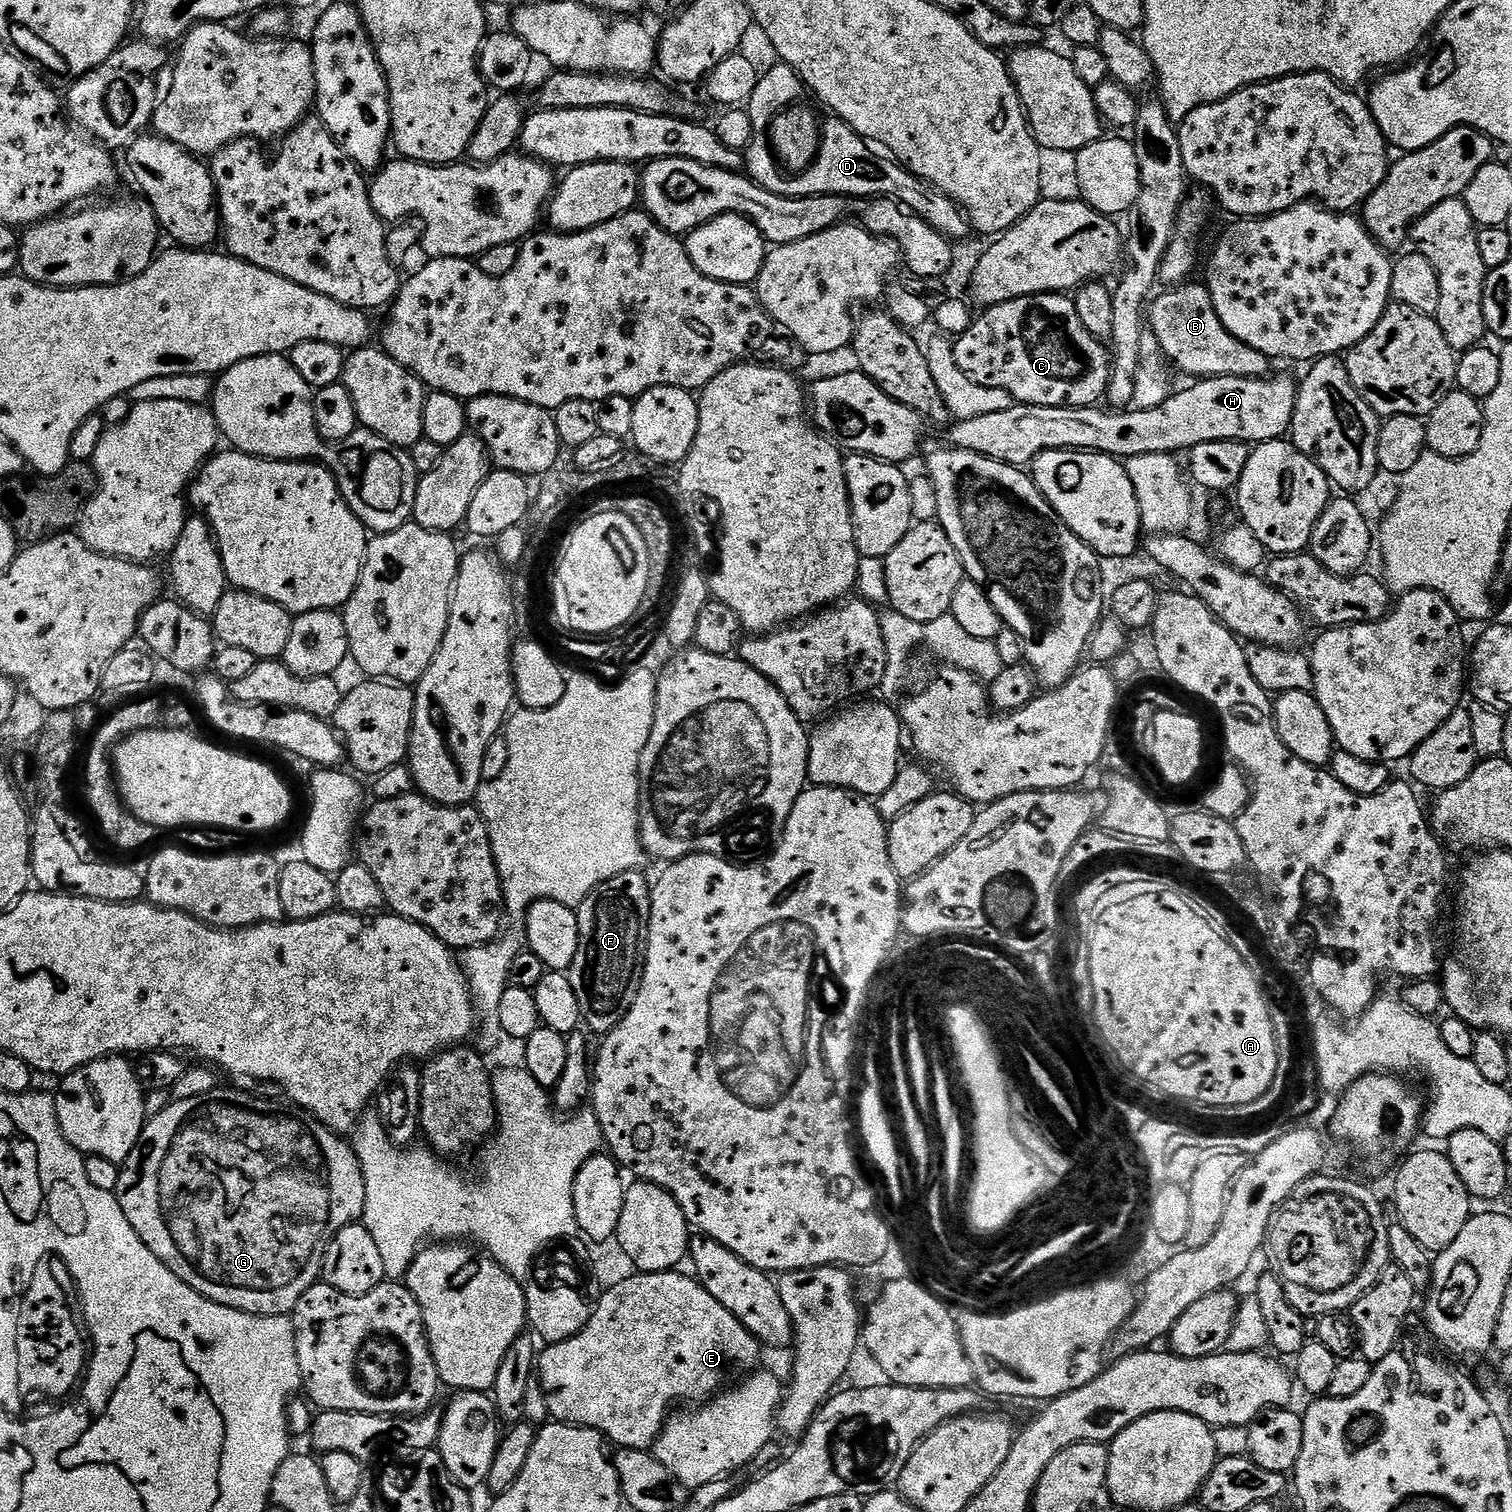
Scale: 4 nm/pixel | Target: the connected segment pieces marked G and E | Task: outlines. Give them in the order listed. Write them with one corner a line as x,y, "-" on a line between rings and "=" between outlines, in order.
217,1086
210,1094
172,1100
157,1117
149,1119
134,1150
120,1165
115,1193
122,1206
122,1214
126,1214
138,1238
142,1238
142,1242
146,1242
152,1253
171,1272
178,1274
182,1282
222,1306
259,1316
288,1316
295,1310
298,1298
302,1298
302,1294
306,1294
306,1290
310,1290
310,1286
321,1279
324,1255
334,1234
338,1234
338,1230
347,1224
357,1223
363,1217
366,1206
366,1182
360,1159
343,1135
331,1132
321,1120
303,1108
288,1107
275,1099
253,1096
250,1092
241,1092
239,1088
231,1086
=
680,1270
671,1272
637,1271
635,1275
628,1277
624,1282
619,1282
613,1288
603,1289
599,1293
596,1309
592,1311
590,1322
586,1322
586,1326
582,1326
582,1330
578,1330
578,1334
574,1334
557,1344
547,1345
543,1349
545,1352
539,1353
538,1379
546,1394
548,1415
553,1421
561,1424
576,1424
579,1428
596,1428
599,1432
603,1432
611,1443
613,1440
617,1449
643,1448
648,1450
655,1445
657,1438
660,1437
664,1421
670,1415
668,1407
671,1404
676,1404
679,1400
707,1402
729,1383
727,1380
731,1376
744,1378
757,1371
758,1365
756,1363
759,1362
760,1351
762,1351
760,1341
754,1338
754,1334
750,1334
750,1330
746,1330
746,1326
742,1326
742,1322
738,1322
738,1318
734,1318
734,1314
730,1314
730,1310
726,1310
726,1306
722,1306
722,1302
718,1302
718,1298
714,1298
714,1294
706,1291
699,1280
691,1275
688,1275
689,1277
683,1276
682,1273
683,1271

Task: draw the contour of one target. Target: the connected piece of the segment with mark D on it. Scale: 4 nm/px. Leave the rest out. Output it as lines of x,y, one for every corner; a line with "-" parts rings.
776,62
769,72
760,77
754,94
747,102
746,111
754,126
750,146
746,149
746,172
757,184
779,196
864,196
863,198
887,198
903,204
905,209
923,217
936,230
953,242
959,242
970,232
967,215
960,205
954,203
922,178
915,176
909,168
888,154
881,154
869,141
860,136
848,123
839,118
828,118
822,124
820,148
816,158
803,172
789,174
772,151
769,128
772,120
781,111
799,101
806,89
799,74
783,62

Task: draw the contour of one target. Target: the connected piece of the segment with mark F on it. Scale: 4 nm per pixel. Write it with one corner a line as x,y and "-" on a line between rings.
643,871
618,874
606,882
602,882
580,904
576,913
578,918
578,954
574,962
568,967
567,976
570,986
574,986
574,995
578,998
578,1006
583,1023
588,1024
587,1031
592,1034
607,1034
626,1018
634,998
638,994
640,979
644,973
642,959
642,945
648,934
650,910
652,909
652,890
650,880
644,877

